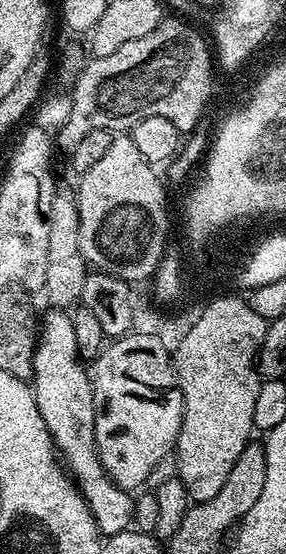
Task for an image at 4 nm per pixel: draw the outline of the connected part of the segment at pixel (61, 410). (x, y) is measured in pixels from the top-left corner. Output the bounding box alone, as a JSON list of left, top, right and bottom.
[31,307,133,538]

